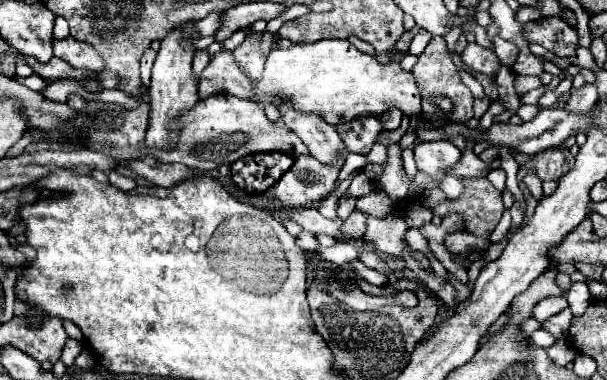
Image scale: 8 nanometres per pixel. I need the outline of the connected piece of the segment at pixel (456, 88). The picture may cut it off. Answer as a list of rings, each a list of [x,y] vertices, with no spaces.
[[[442,36],[432,38],[432,42],[420,54],[412,72],[426,96],[432,96],[436,92],[454,102],[456,108],[452,118],[456,122],[466,122],[472,118],[472,92],[460,82],[458,70],[450,60]]]

